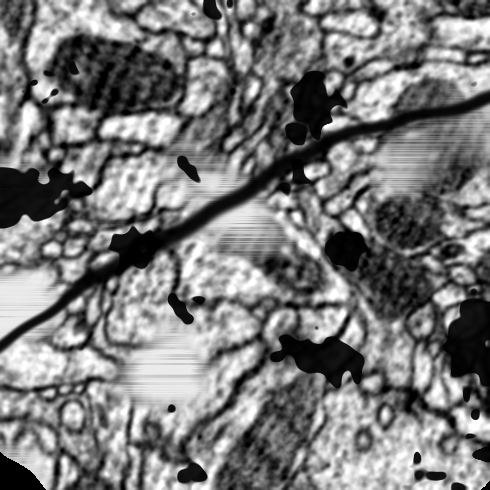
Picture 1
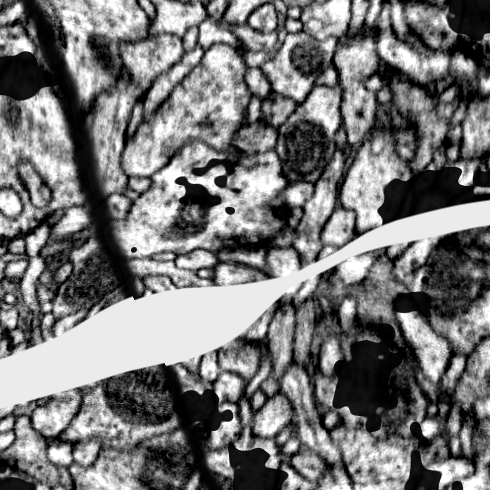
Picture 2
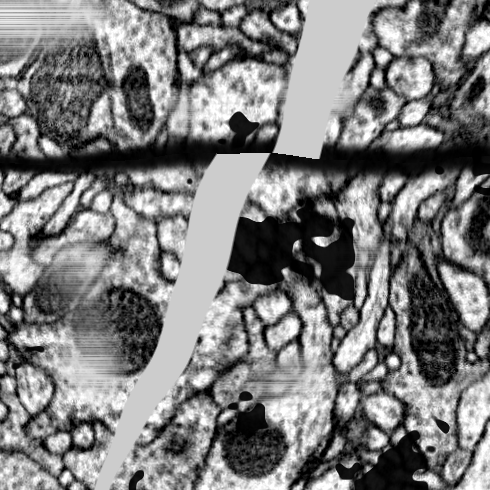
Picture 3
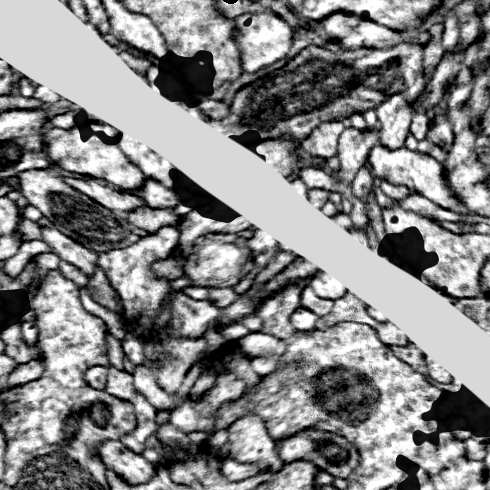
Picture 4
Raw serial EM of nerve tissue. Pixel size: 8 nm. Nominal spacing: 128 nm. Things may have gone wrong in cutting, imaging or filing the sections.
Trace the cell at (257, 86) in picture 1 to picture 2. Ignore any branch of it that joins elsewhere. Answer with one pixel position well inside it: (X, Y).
(347, 312)

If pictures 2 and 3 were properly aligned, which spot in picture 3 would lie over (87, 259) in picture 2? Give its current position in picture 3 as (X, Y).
(58, 248)

